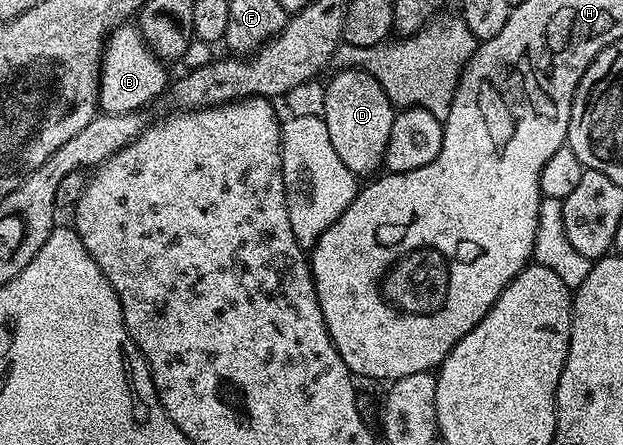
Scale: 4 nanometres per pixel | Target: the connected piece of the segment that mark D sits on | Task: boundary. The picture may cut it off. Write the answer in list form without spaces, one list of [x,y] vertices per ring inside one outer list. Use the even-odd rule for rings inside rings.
[[[341,69],[327,85],[323,93],[321,116],[329,129],[330,142],[338,158],[356,175],[371,173],[383,164],[385,143],[389,143],[389,131],[393,131],[393,119],[397,112],[389,95],[377,83],[372,73],[363,69]]]

